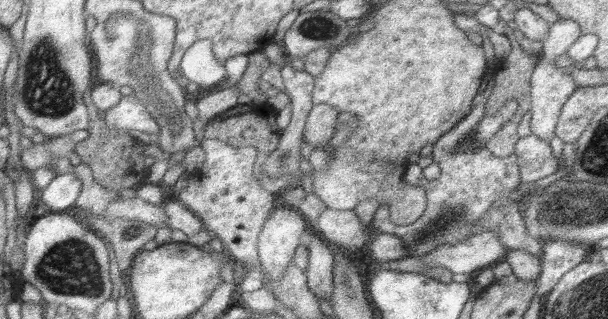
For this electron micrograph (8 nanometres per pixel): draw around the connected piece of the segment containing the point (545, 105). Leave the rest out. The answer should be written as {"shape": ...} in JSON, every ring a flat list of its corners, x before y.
{"shape":[[555,21,549,31,547,31,547,39,543,43,543,53,541,53,541,61,537,63,537,67,533,69,531,75,531,133,535,133,541,139,551,139,555,135,555,127,559,123,559,115,561,115,561,107,563,103,573,95,573,91,577,89,573,79,569,75,563,75,559,67,555,67,553,57,563,57,567,53,567,49,581,37,581,29,577,27,575,21]]}

